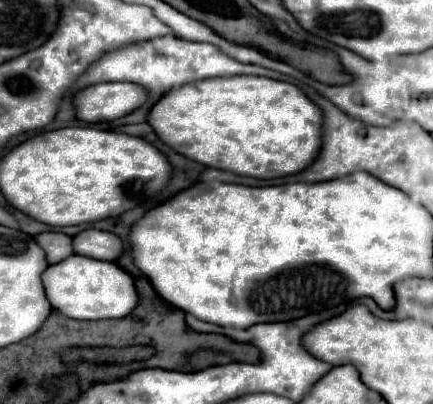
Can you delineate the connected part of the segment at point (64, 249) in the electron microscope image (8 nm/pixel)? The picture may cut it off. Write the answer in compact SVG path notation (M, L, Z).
M53 231L39 233L35 241L45 251L45 257L49 263L59 263L61 259L73 255L71 237L67 237L65 233L53 233Z

